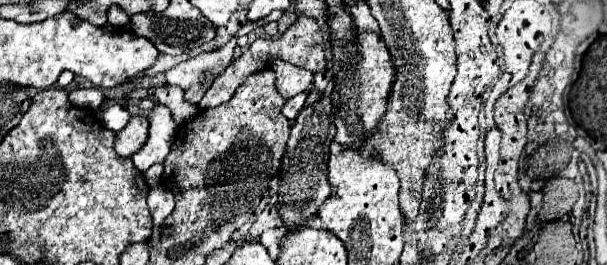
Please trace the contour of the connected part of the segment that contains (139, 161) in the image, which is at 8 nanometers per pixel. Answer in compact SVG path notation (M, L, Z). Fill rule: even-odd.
M162 104L156 105L151 110L149 124L151 124L151 132L149 132L151 136L147 144L141 150L137 150L131 158L140 172L144 172L153 164L165 162L177 130L177 124L173 122L169 108L165 108Z

